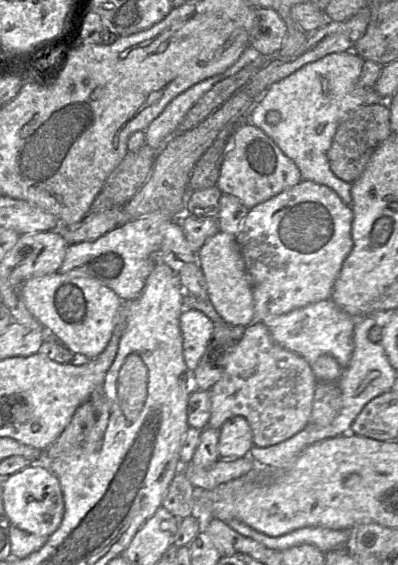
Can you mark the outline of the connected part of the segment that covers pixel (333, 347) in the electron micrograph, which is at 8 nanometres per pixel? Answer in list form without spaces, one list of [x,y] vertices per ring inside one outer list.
[[[331,299],[309,304],[288,313],[265,320],[272,338],[283,348],[301,356],[310,366],[323,355],[336,359],[345,369],[352,357],[354,327],[357,318],[349,315]]]

